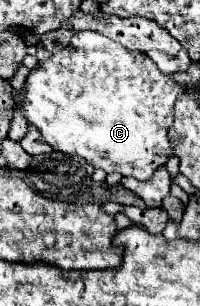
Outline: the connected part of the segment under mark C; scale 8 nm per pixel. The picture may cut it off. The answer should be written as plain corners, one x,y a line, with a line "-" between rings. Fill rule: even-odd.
79,31
65,49
39,61
37,67
29,71
17,109
29,125
37,127
53,151
83,157
105,173
121,173
145,181
173,155
167,131
173,125
173,105
181,91
183,89
169,75
161,73
145,53
129,51
99,33

